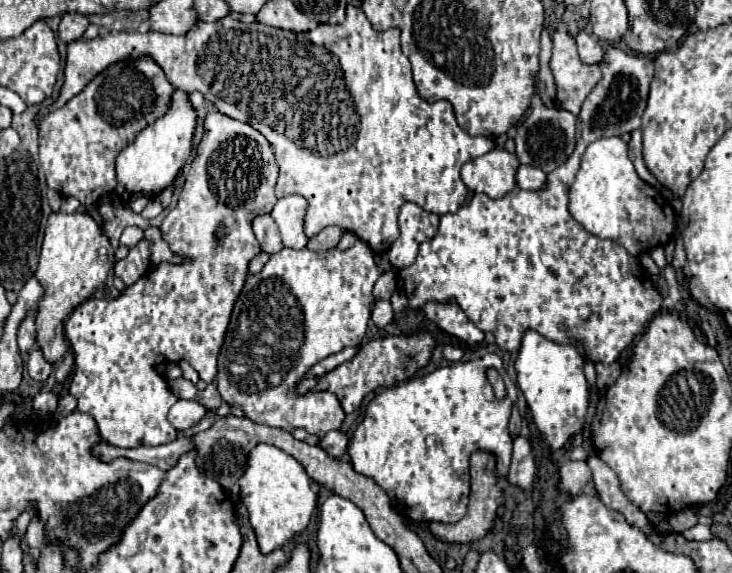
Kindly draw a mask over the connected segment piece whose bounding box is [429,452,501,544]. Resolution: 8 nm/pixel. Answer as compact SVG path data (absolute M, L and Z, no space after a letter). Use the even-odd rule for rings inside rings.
M475 452L471 456L471 470L469 470L469 482L471 482L471 494L469 494L469 506L467 514L455 522L455 524L441 524L441 522L429 522L429 532L443 540L443 542L455 542L455 544L469 544L475 540L481 540L493 526L495 512L501 504L501 492L497 488L497 478L495 478L495 458L491 454Z

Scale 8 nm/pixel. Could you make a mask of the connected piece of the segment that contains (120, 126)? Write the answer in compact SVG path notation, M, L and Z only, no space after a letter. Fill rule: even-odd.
M151 58L117 62L115 66L109 66L99 76L95 76L81 94L71 98L63 108L45 114L39 122L39 158L47 174L47 186L61 196L77 198L83 206L91 206L99 202L101 196L113 192L117 154L135 138L139 130L167 112L171 92L173 86L167 82L163 70L151 62Z

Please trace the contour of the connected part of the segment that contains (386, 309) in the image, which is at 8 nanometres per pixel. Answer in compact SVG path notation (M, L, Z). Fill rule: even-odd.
M378 300L371 313L371 318L380 327L391 323L394 319L391 302L389 300Z

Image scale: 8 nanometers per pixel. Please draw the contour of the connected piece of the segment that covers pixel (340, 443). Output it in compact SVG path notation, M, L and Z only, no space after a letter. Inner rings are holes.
M333 430L333 432L329 432L329 434L319 442L319 446L321 446L329 456L341 458L341 456L345 454L345 450L347 450L347 436L345 436L343 432L339 432L339 430Z

